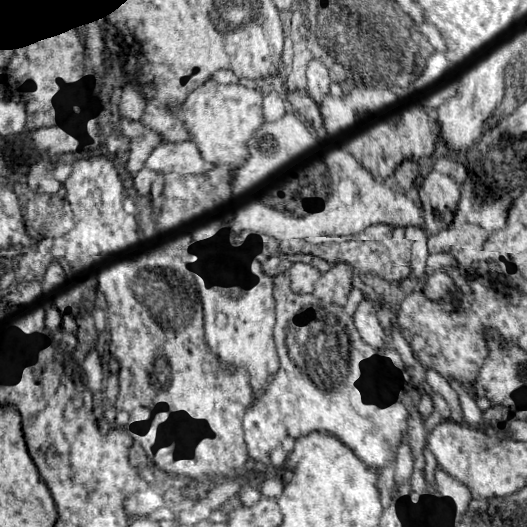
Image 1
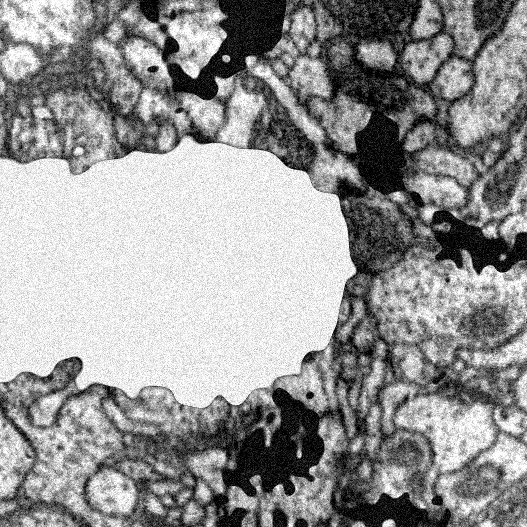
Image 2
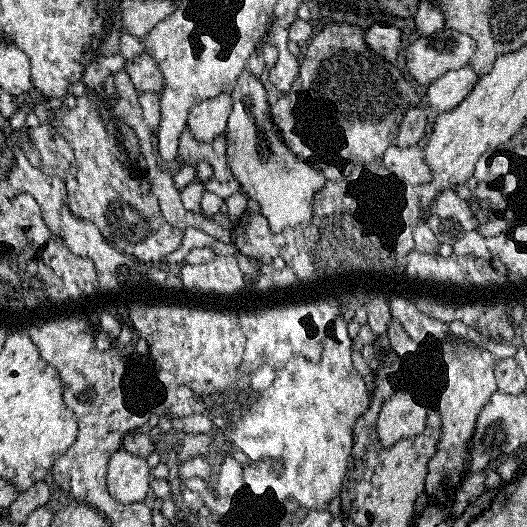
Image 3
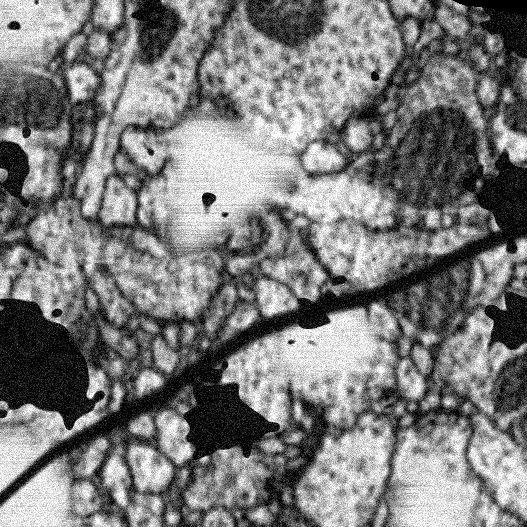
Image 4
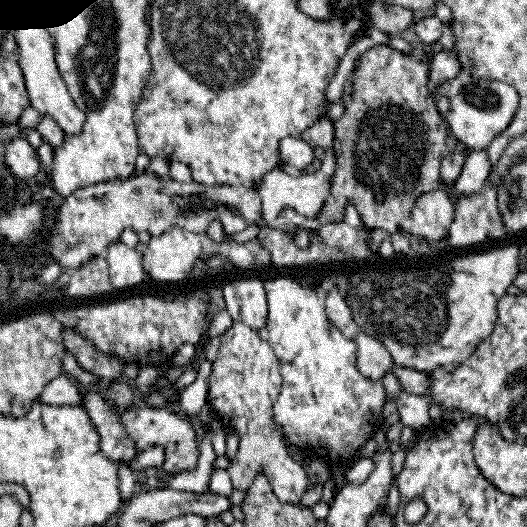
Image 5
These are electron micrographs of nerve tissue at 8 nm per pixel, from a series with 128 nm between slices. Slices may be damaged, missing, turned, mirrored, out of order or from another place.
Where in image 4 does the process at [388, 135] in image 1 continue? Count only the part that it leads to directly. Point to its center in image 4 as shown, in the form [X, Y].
[434, 164]

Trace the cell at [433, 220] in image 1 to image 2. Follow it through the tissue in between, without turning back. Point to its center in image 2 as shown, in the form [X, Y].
[439, 161]

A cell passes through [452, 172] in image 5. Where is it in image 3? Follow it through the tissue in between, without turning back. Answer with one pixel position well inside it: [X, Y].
[412, 131]

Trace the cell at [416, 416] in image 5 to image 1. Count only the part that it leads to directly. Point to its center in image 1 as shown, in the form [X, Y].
[368, 326]

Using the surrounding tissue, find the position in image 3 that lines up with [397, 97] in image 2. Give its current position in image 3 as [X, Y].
[395, 101]

